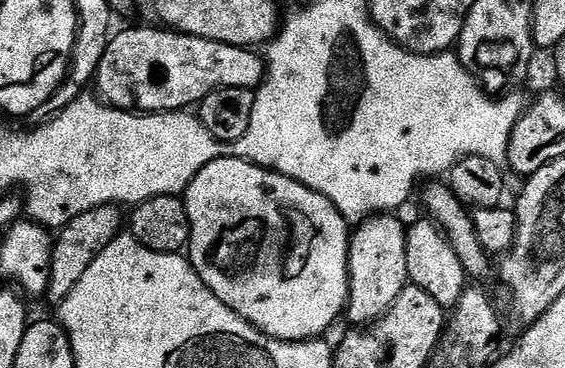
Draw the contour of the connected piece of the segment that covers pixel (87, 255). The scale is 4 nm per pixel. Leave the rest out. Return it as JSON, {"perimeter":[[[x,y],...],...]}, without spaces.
{"perimeter":[[[108,205],[96,207],[92,211],[83,212],[74,220],[70,220],[63,229],[55,235],[52,243],[52,259],[50,260],[50,274],[47,301],[59,304],[64,301],[66,296],[82,280],[82,272],[94,264],[94,260],[102,251],[109,246],[114,239],[121,237],[122,230],[120,225],[125,225],[126,218],[120,215],[122,212],[119,205]]]}

